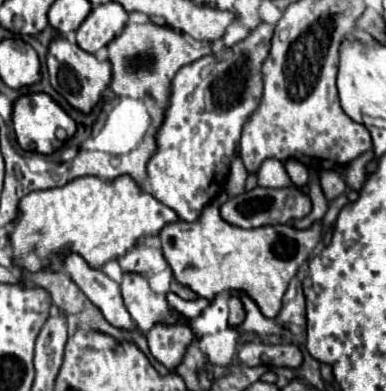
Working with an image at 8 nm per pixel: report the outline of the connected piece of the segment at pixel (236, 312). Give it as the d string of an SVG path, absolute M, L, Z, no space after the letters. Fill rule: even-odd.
M230 297L230 319L228 323L234 327L234 323L242 323L242 303L238 303L238 299Z

